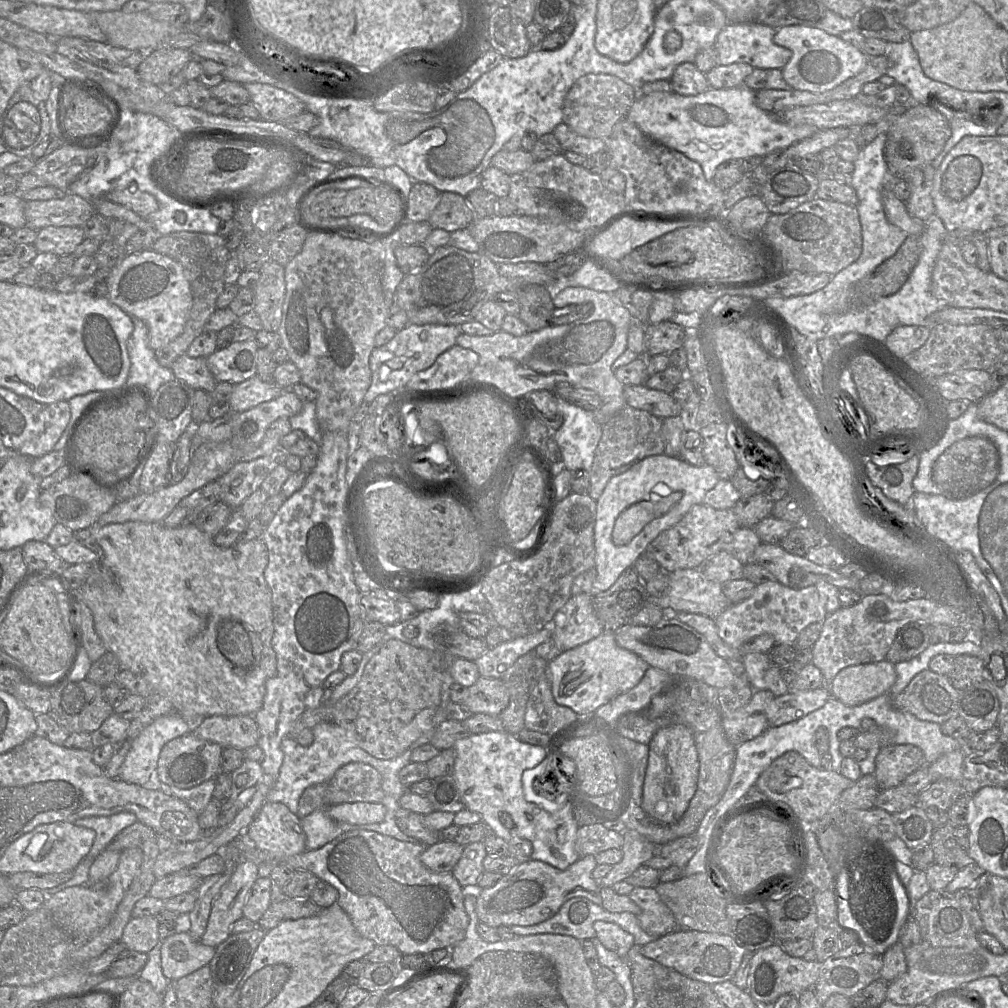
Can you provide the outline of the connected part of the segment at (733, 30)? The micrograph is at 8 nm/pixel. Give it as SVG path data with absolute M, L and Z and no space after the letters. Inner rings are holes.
M760 22L728 23L716 37L718 65L747 63L753 68L783 69L792 56L792 51L774 43L777 30Z

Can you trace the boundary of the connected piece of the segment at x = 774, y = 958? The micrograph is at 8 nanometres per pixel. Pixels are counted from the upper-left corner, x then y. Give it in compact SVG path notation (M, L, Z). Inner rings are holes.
M776 942L753 954L747 978L747 991L755 1002L766 1005L774 1005L782 995L794 995L798 999L803 991L814 988L820 967L821 963L817 960L805 961L803 958L789 956L782 950L780 943Z

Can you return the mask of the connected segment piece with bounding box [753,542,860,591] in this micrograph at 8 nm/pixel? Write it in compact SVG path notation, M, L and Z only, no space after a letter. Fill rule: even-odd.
M777 542L758 545L753 553L753 562L765 567L778 582L793 589L825 581L839 589L859 590L860 580L850 579L839 569L818 565L805 556L791 554Z

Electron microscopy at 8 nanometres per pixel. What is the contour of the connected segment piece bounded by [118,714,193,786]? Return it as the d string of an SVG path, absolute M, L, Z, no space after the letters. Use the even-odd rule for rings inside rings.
M177 714L157 718L130 742L130 748L118 773L127 783L151 785L156 775L162 747L192 730L193 725Z

